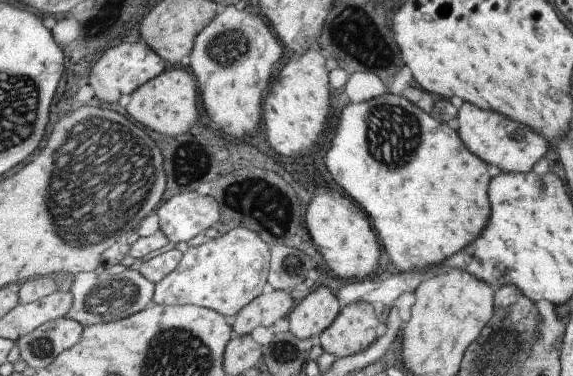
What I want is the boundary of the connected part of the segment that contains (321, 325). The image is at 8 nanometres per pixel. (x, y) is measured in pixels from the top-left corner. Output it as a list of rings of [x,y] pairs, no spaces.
[[[322,285],[316,291],[313,291],[305,297],[288,316],[289,331],[300,339],[310,339],[310,337],[318,340],[320,333],[324,329],[328,329],[334,320],[337,319],[338,314],[342,311],[340,307],[340,299],[336,297],[336,293],[332,293],[329,288]]]

